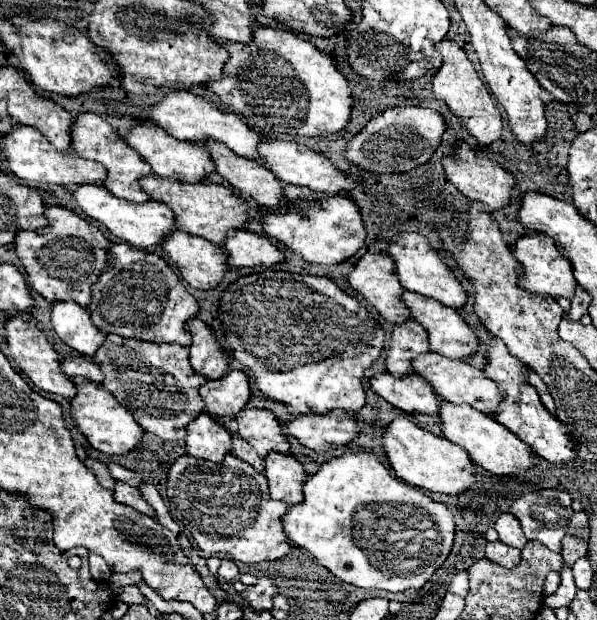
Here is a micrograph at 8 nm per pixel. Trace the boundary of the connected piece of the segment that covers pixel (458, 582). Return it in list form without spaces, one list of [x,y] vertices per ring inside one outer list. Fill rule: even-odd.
[[[461,572],[461,574],[457,574],[453,580],[451,580],[451,584],[449,584],[449,592],[453,592],[453,594],[457,594],[457,596],[467,596],[467,590],[469,590],[469,584],[467,584],[467,574],[465,572]]]

